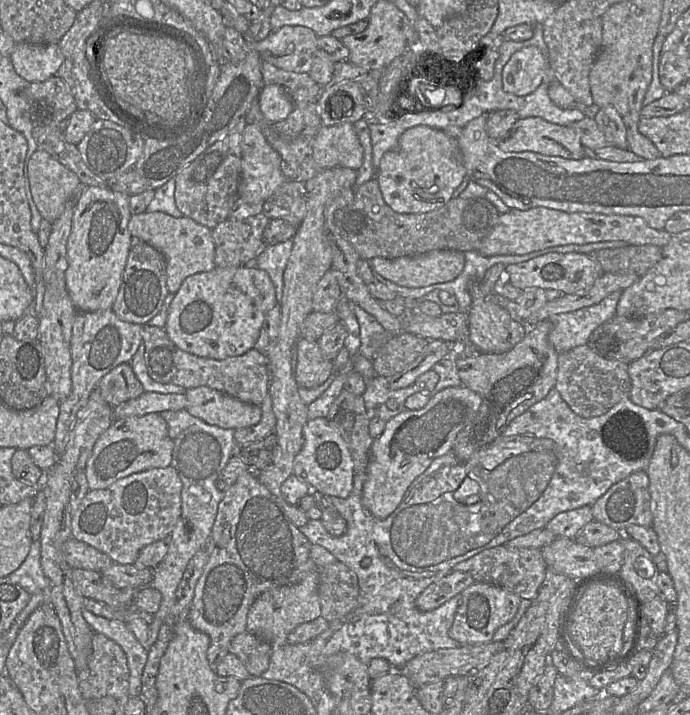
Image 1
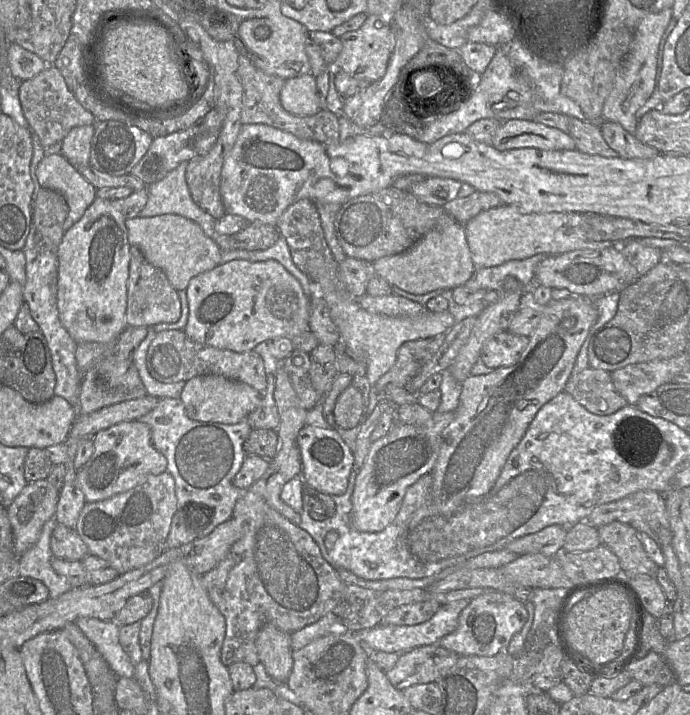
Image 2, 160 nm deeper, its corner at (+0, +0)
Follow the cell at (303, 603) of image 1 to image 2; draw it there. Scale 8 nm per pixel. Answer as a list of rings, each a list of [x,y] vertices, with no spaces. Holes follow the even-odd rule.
[[[265,624],[257,635],[256,647],[268,675],[277,682],[287,682],[293,667],[291,634]]]

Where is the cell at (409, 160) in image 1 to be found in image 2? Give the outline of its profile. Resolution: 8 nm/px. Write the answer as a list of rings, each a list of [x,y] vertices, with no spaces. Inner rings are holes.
[[[425,177],[422,181],[413,184],[409,192],[420,202],[432,206],[443,206],[456,199],[462,182],[442,177]]]

